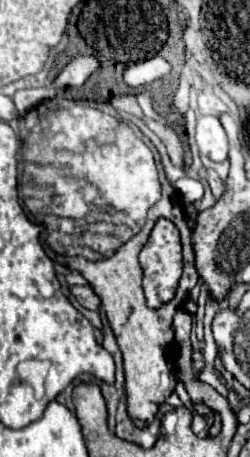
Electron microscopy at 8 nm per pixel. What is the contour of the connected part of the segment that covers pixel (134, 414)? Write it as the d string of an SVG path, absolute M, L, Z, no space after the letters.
M142 138L154 152L154 158L158 162L158 174L160 174L160 184L162 184L162 198L158 200L158 204L154 204L148 212L148 220L144 224L144 228L130 238L124 246L118 248L118 252L106 260L98 260L98 262L88 262L80 256L74 258L64 258L64 264L76 272L80 272L88 284L92 286L92 290L96 292L96 296L102 302L102 308L106 312L106 318L110 322L110 328L116 336L118 348L122 352L124 358L124 374L126 374L126 400L128 400L128 416L132 418L132 422L138 428L146 428L146 424L150 424L156 418L156 412L160 408L160 404L174 392L176 386L176 376L172 372L172 364L166 358L166 350L174 346L174 330L172 330L172 318L160 318L158 310L152 310L146 306L144 300L144 292L142 292L142 268L138 262L138 254L142 250L142 246L148 240L150 230L154 228L158 218L168 218L170 222L176 224L176 228L182 234L182 244L184 244L184 252L192 252L190 244L190 228L184 220L184 210L182 210L182 202L178 192L170 186L170 182L164 178L164 168L160 164L160 154L156 152L154 144L148 138Z

